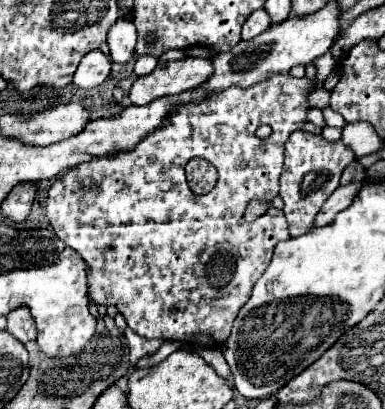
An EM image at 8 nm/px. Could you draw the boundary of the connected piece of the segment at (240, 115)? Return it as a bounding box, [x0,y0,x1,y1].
[46,73,314,347]

